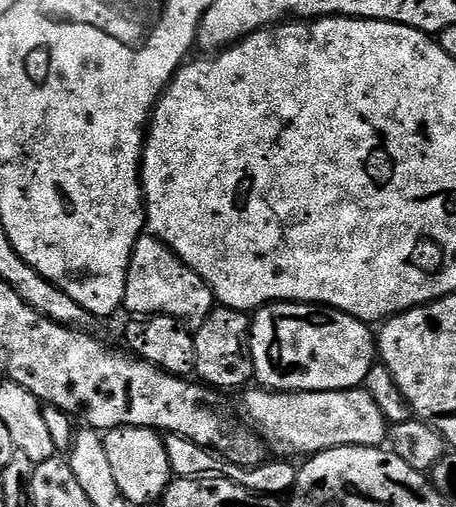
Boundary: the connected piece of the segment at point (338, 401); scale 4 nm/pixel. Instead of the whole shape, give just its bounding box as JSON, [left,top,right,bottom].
[243,387,389,459]

